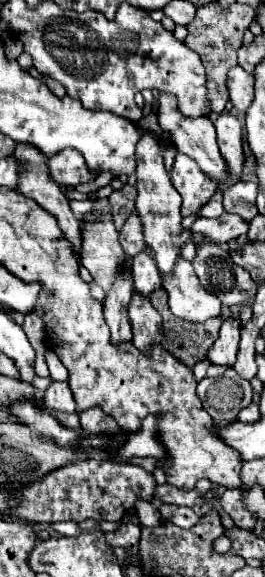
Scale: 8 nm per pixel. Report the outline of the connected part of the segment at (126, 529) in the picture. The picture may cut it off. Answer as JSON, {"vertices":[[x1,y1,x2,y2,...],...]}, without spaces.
{"vertices":[[136,521,120,525,114,533,106,533,106,541,112,547,130,547,134,553,138,551,138,541,140,541,140,525]]}

